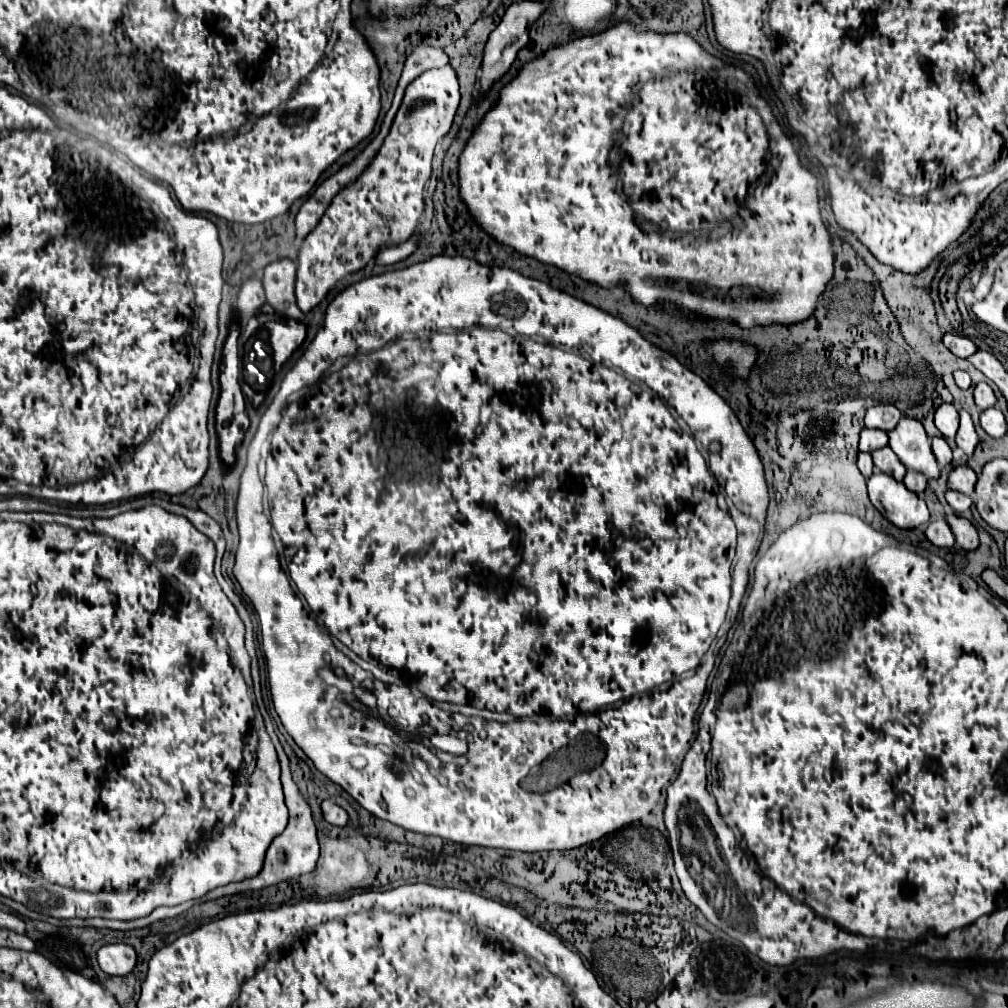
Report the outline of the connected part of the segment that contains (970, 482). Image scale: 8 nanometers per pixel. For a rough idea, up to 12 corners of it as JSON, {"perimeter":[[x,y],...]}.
{"perimeter":[[958,465],[948,477],[948,487],[972,495],[976,473]]}

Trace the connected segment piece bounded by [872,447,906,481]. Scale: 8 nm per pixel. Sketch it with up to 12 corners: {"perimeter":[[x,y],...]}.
{"perimeter":[[890,447],[872,453],[874,465],[902,481],[906,467]]}

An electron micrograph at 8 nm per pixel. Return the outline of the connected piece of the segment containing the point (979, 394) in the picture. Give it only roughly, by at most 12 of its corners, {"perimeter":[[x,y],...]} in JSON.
{"perimeter":[[978,383],[974,399],[980,411],[996,405],[988,383]]}

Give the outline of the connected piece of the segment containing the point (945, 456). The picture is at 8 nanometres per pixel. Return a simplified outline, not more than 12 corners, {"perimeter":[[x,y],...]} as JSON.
{"perimeter":[[942,437],[932,439],[940,467],[952,463],[952,449]]}

